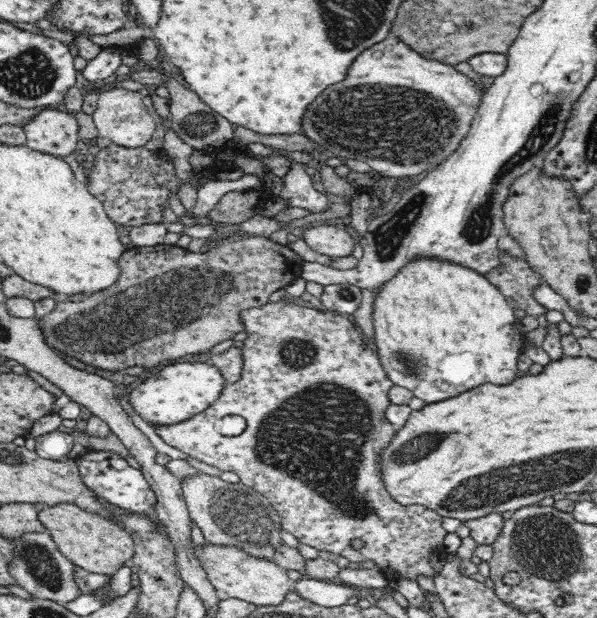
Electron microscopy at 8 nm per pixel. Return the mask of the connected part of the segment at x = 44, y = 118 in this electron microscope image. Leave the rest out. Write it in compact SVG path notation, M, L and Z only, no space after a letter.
M61 108L38 112L23 129L28 147L61 158L72 154L79 141L79 121Z

